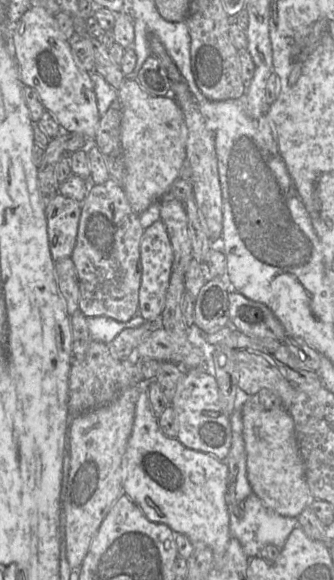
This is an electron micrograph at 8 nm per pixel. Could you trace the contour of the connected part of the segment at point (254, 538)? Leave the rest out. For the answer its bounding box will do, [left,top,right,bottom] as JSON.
[226,404,298,558]

